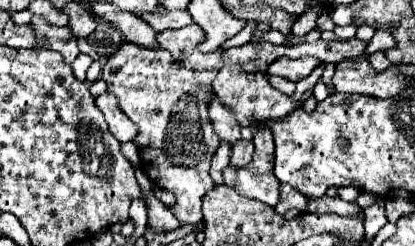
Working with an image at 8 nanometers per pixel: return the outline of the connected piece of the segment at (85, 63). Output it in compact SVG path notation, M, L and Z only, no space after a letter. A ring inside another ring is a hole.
M79 55L79 57L71 63L73 75L75 75L79 81L85 81L85 73L87 73L87 69L89 69L91 63L93 63L93 59L91 59L89 55Z

